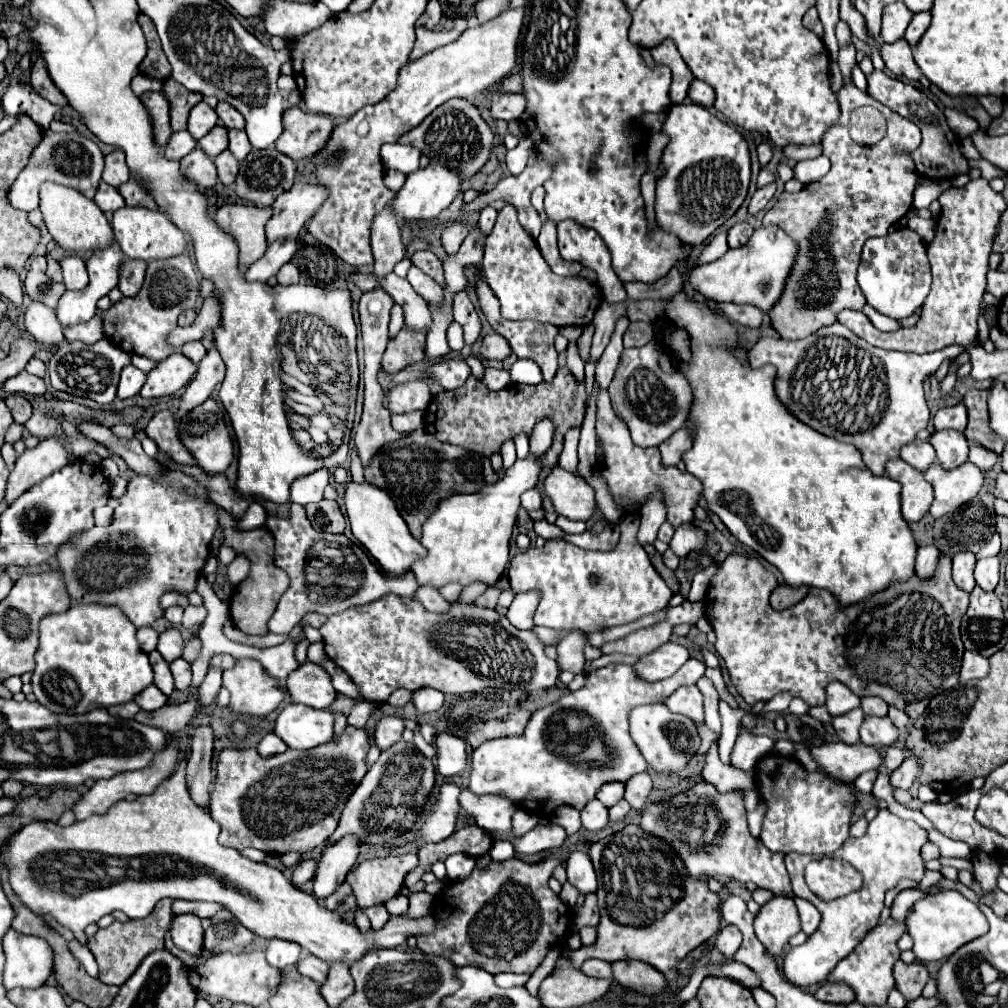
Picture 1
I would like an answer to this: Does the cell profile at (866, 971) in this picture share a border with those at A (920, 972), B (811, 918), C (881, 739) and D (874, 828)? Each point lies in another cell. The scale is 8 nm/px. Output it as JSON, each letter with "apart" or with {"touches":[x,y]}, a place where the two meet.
{"A":{"touches":[893,974]},"B":"apart","C":"apart","D":{"touches":[849,953]}}

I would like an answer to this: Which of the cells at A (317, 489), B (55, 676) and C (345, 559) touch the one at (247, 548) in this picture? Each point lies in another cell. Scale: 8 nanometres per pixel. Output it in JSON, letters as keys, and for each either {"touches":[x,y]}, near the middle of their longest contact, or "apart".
{"A":"apart","B":"apart","C":{"touches":[282,569]}}

